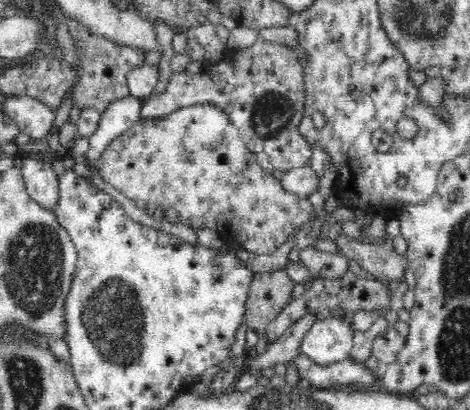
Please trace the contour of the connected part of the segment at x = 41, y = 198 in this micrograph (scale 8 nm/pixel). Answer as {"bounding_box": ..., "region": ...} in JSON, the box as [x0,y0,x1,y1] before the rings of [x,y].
{"bounding_box":[21,153,58,211],"region":[[[33,153],[21,161],[21,174],[31,198],[43,208],[53,211],[58,200],[58,176],[45,161],[34,159]]]}

